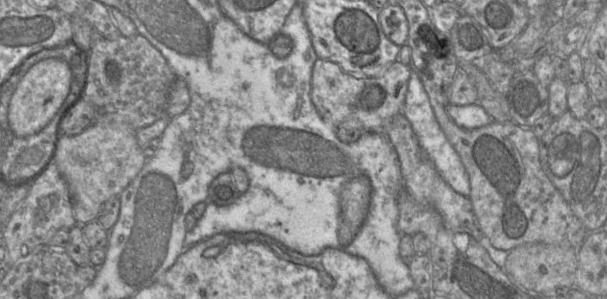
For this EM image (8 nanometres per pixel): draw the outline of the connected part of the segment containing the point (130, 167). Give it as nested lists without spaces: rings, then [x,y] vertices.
[[[94,122],[78,135],[59,134],[52,160],[69,188],[77,225],[97,220],[103,204],[110,198],[119,196],[147,161],[143,149],[137,142],[136,130],[123,122]]]

